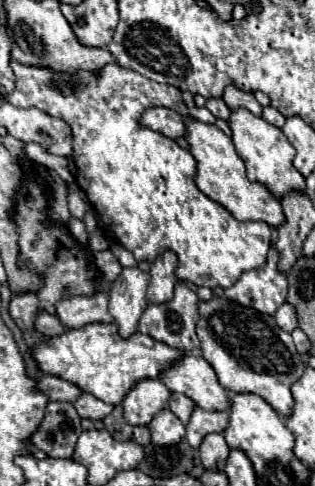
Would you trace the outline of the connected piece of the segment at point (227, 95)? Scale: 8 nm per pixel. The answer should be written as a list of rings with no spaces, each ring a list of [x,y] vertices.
[[[229,85],[229,87],[225,89],[223,101],[227,103],[227,107],[229,107],[231,111],[247,109],[247,111],[251,111],[251,113],[257,115],[257,117],[259,117],[261,111],[263,111],[263,107],[257,103],[257,99],[253,97],[253,93],[245,93],[245,91],[237,89],[235,85]]]

